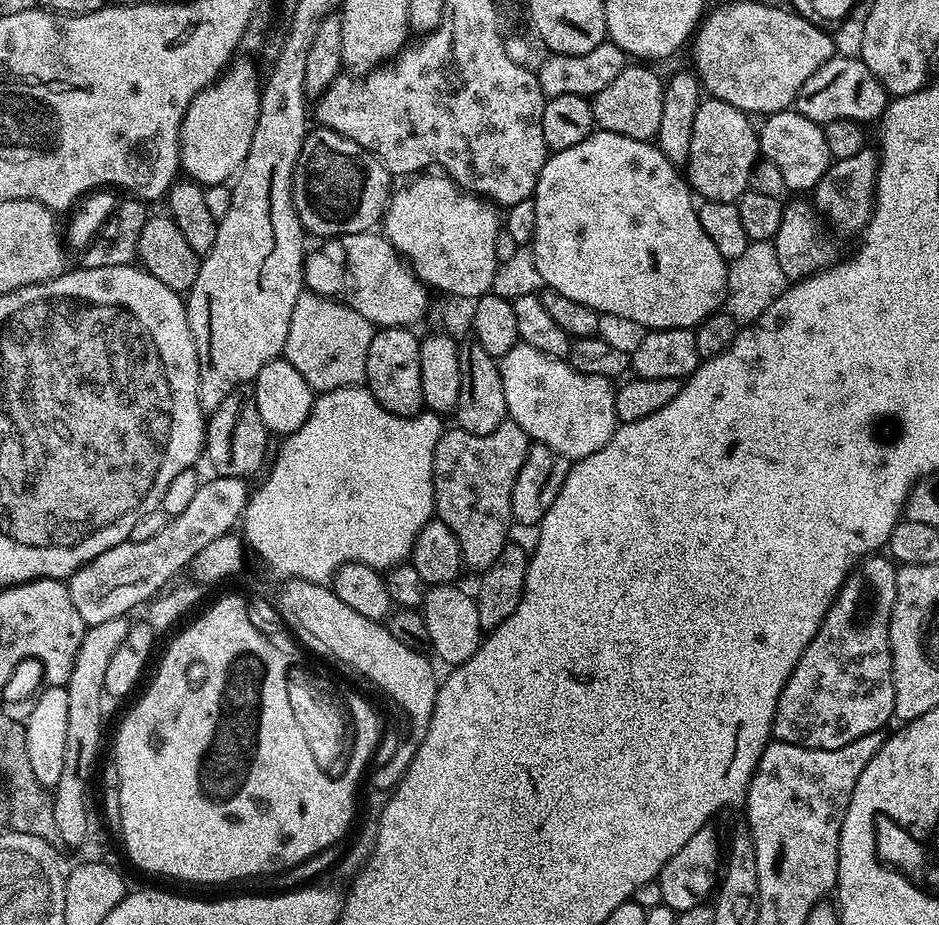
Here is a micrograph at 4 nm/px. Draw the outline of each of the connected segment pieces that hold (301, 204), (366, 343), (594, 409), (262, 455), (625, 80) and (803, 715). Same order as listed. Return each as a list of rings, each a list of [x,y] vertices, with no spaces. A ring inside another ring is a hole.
[[[316,126],[305,136],[292,171],[294,210],[305,233],[319,238],[370,232],[381,223],[388,206],[388,180],[390,173],[374,154],[334,130]]]
[[[305,290],[294,304],[282,354],[317,393],[353,387],[365,381],[366,356],[375,331],[374,325],[352,307]]]
[[[518,343],[499,357],[502,394],[506,394],[507,419],[526,430],[529,441],[550,446],[575,462],[593,456],[617,430],[614,410],[616,388],[607,376],[586,374],[573,368],[567,359],[559,360]]]
[[[238,387],[226,394],[226,398],[222,398],[222,406],[218,406],[218,410],[214,410],[207,417],[204,434],[206,460],[208,456],[209,462],[212,463],[212,472],[217,476],[251,478],[260,467],[265,467],[269,459],[268,439],[270,433],[262,422],[262,414],[258,414],[255,387]]]
[[[636,62],[631,66],[625,66],[622,74],[618,74],[618,78],[614,78],[614,82],[610,82],[610,86],[606,86],[602,90],[598,90],[598,94],[591,97],[592,113],[596,119],[596,128],[602,132],[613,132],[614,134],[622,134],[626,138],[634,138],[635,140],[655,141],[658,134],[658,125],[662,119],[662,94],[664,93],[664,80],[656,72],[651,72],[651,67],[645,66],[643,63]]]
[[[873,554],[865,556],[864,559],[848,573],[848,577],[845,578],[840,592],[834,598],[830,610],[824,615],[820,629],[814,634],[810,646],[806,646],[802,658],[798,658],[798,666],[794,666],[794,670],[786,682],[786,686],[778,698],[778,706],[776,707],[774,718],[772,719],[772,736],[775,737],[779,743],[797,744],[803,748],[834,750],[838,746],[846,746],[850,742],[854,742],[854,738],[862,738],[871,732],[881,731],[881,729],[885,727],[883,724],[886,723],[888,719],[890,721],[893,719],[894,682],[892,681],[892,651],[890,650],[890,618],[892,617],[894,602],[896,601],[896,569],[897,565],[893,563],[887,555]]]

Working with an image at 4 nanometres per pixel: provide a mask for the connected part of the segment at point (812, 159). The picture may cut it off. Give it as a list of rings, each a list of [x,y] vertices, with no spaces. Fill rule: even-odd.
[[[795,110],[773,112],[767,117],[764,125],[758,128],[758,152],[776,167],[778,175],[784,179],[786,187],[792,194],[804,194],[804,191],[815,189],[816,183],[826,174],[832,163],[832,155],[826,146],[826,134],[821,125]]]

